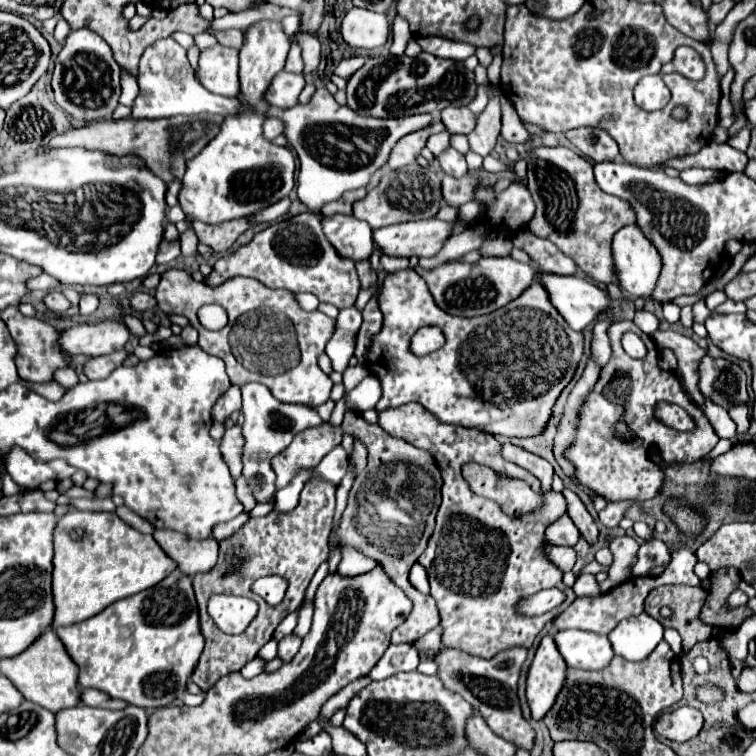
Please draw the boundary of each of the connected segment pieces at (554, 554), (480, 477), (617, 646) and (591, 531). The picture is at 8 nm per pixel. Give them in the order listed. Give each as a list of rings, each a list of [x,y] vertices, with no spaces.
[[[550,548],[548,552],[550,560],[562,570],[562,572],[570,572],[574,562],[576,562],[576,552],[574,548]]]
[[[470,462],[464,464],[462,474],[476,494],[498,502],[510,516],[533,512],[543,504],[542,496],[534,494],[524,480],[506,476],[488,466]]]
[[[642,612],[640,616],[622,620],[608,634],[608,640],[616,656],[622,656],[628,662],[642,662],[660,644],[662,632],[664,632],[662,624],[652,616],[648,616],[646,612]]]
[[[564,488],[562,494],[564,494],[566,504],[568,504],[568,516],[570,516],[572,522],[578,526],[578,530],[582,532],[582,536],[584,536],[590,544],[594,544],[596,538],[598,538],[598,526],[596,526],[594,518],[588,514],[588,510],[586,510],[584,504],[582,504],[582,500],[580,500],[572,490]]]

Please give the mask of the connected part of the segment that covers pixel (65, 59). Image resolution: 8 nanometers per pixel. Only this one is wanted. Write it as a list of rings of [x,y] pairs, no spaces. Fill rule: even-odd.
[[[88,28],[72,30],[54,60],[52,90],[56,104],[76,120],[112,118],[120,98],[120,66],[112,58],[110,46]]]

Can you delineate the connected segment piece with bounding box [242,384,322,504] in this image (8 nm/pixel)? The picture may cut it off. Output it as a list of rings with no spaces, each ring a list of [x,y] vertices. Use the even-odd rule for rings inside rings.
[[[246,384],[242,386],[242,412],[244,412],[244,424],[242,424],[242,438],[244,438],[244,448],[242,448],[242,476],[248,482],[248,488],[252,490],[252,496],[256,498],[256,504],[266,504],[272,500],[276,494],[276,474],[272,470],[270,460],[282,452],[292,438],[310,426],[320,426],[322,420],[318,412],[312,412],[312,408],[300,408],[300,406],[290,406],[290,404],[280,404],[264,384]]]

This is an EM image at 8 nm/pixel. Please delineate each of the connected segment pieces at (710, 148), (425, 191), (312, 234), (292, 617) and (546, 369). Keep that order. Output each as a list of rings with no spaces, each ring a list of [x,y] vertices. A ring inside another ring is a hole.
[[[708,142],[698,154],[684,156],[684,160],[670,160],[666,166],[672,166],[676,170],[684,168],[712,168],[712,170],[730,170],[730,172],[742,172],[748,164],[748,156],[740,150],[734,150],[730,144],[716,144]]]
[[[410,164],[406,168],[388,170],[380,184],[370,190],[362,200],[356,200],[352,210],[354,216],[360,220],[366,220],[374,230],[400,224],[400,222],[412,222],[422,218],[434,218],[442,204],[442,188],[440,188],[440,176],[432,168],[422,168],[420,164]]]
[[[304,212],[290,216],[278,224],[260,230],[248,244],[242,244],[236,252],[216,260],[206,284],[216,286],[232,276],[248,276],[266,284],[268,288],[284,288],[294,294],[310,292],[320,302],[330,302],[338,308],[352,306],[360,292],[360,280],[356,276],[354,260],[344,258],[328,244],[320,228],[320,216]]]
[[[299,609],[296,610],[296,612],[288,614],[288,616],[282,620],[282,622],[276,628],[273,638],[280,641],[283,637],[291,634],[294,631],[297,625],[298,611]]]
[[[410,268],[388,274],[378,298],[384,322],[382,330],[372,336],[366,354],[366,368],[380,380],[382,386],[382,398],[376,404],[376,410],[418,402],[438,420],[448,424],[478,428],[494,436],[538,436],[550,418],[556,398],[572,380],[572,374],[584,352],[582,332],[574,332],[564,324],[562,316],[552,308],[552,304],[548,304],[548,296],[538,280],[512,304],[478,318],[456,318],[436,308],[424,280],[420,280],[420,276],[416,276],[416,272]],[[422,326],[442,328],[446,344],[432,354],[416,356],[410,350],[410,340]]]

